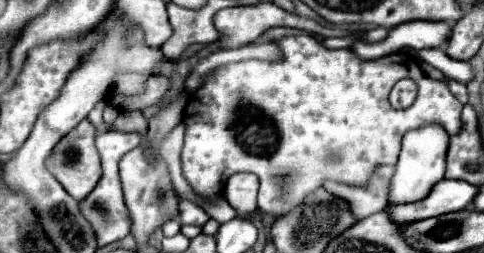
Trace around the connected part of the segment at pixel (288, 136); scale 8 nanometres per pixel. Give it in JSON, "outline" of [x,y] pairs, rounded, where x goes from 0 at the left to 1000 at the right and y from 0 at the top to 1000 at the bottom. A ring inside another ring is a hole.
{"outline":[[[640,134],[587,150],[574,182],[587,213],[583,245],[512,237],[459,261],[397,372],[376,466],[388,498],[376,593],[376,680],[409,767],[450,775],[459,759],[459,696],[434,696],[434,672],[517,672],[537,704],[533,822],[550,846],[579,854],[624,806],[632,767],[665,735],[678,704],[752,735],[777,656],[822,640],[831,538],[855,506],[909,490],[930,538],[955,514],[955,411],[917,324],[880,300],[855,221],[818,206],[756,245],[731,229],[723,198],[678,198]],[[831,308],[855,308],[864,324],[864,387],[847,427],[814,435],[802,372]]]}

